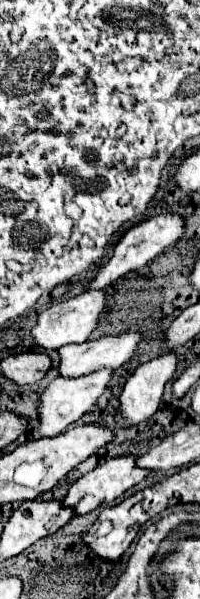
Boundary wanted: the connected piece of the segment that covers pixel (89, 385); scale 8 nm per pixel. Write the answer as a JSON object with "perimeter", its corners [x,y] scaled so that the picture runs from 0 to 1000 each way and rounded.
{"perimeter":[[[495,616],[375,633],[285,629],[265,639],[245,639],[195,666],[195,699],[205,699],[205,726],[215,730],[275,730],[325,720],[325,713],[365,703],[385,703],[405,693],[425,693],[465,673],[495,666],[515,649],[535,649],[535,636],[565,629],[575,616]]]}

